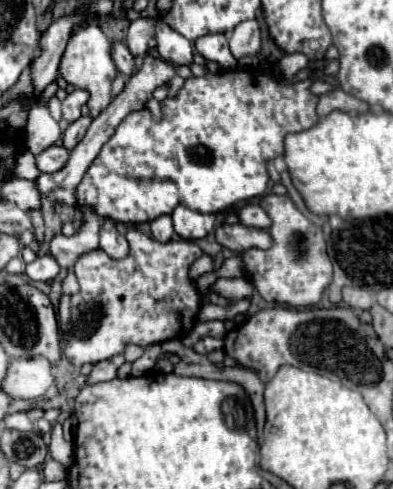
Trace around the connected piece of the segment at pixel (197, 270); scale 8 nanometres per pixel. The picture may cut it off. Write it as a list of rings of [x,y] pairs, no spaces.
[[[203,254],[203,256],[191,266],[189,276],[191,276],[193,280],[197,280],[201,274],[205,274],[205,272],[213,272],[213,270],[215,270],[215,258],[209,256],[209,254]]]

